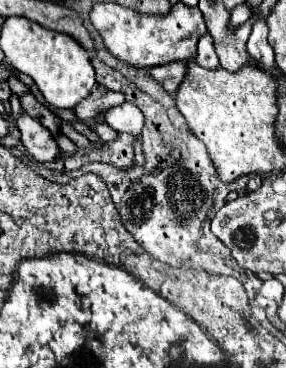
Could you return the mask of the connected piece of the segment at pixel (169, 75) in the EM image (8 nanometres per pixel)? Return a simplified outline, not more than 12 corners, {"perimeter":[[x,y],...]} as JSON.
{"perimeter":[[185,60],[153,66],[151,76],[175,94],[185,78]]}

